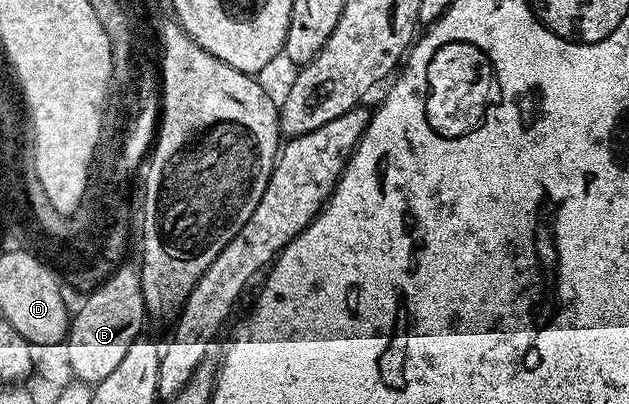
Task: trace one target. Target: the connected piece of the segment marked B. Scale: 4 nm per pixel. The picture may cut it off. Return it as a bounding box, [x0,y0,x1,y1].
[65,267,144,387]

